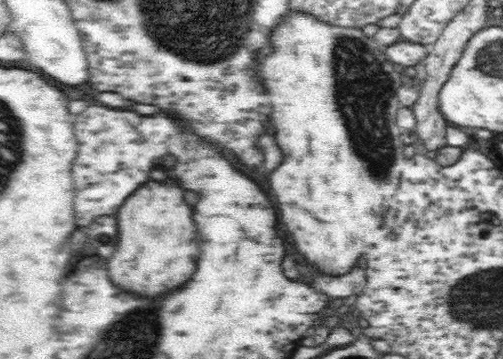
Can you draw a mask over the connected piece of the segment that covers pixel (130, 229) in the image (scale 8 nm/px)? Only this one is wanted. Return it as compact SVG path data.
M168 176L162 182L150 178L142 186L138 186L134 190L134 194L130 194L130 198L126 198L122 202L122 206L118 208L116 226L118 226L116 252L106 262L108 274L114 284L118 284L126 290L140 292L140 294L160 294L168 288L174 288L174 286L186 282L190 278L190 274L194 272L196 254L198 254L198 246L196 246L198 234L196 234L196 226L192 222L192 208L186 204L184 188L178 184L176 178Z

